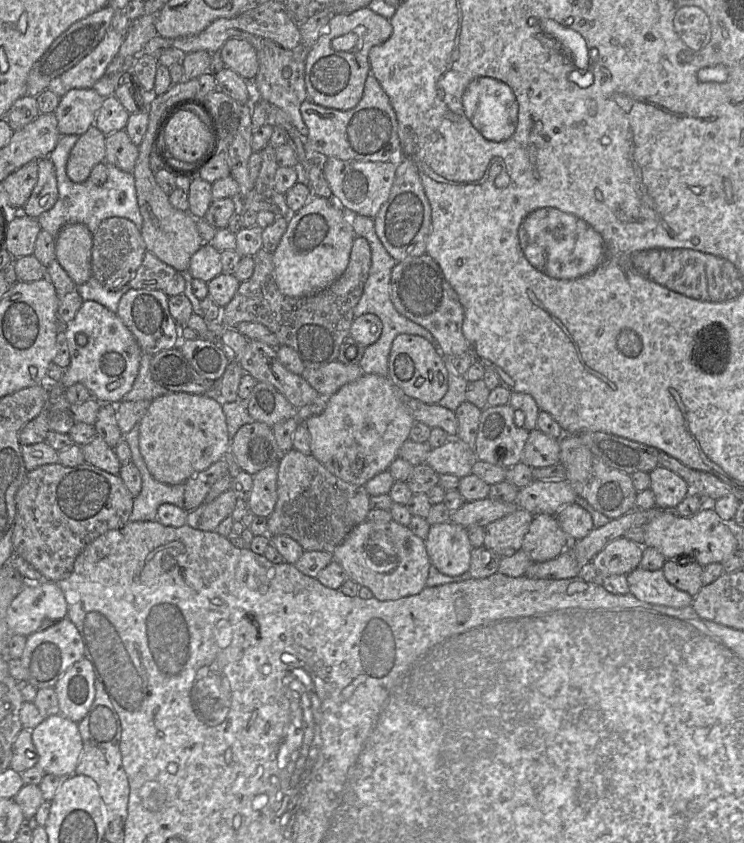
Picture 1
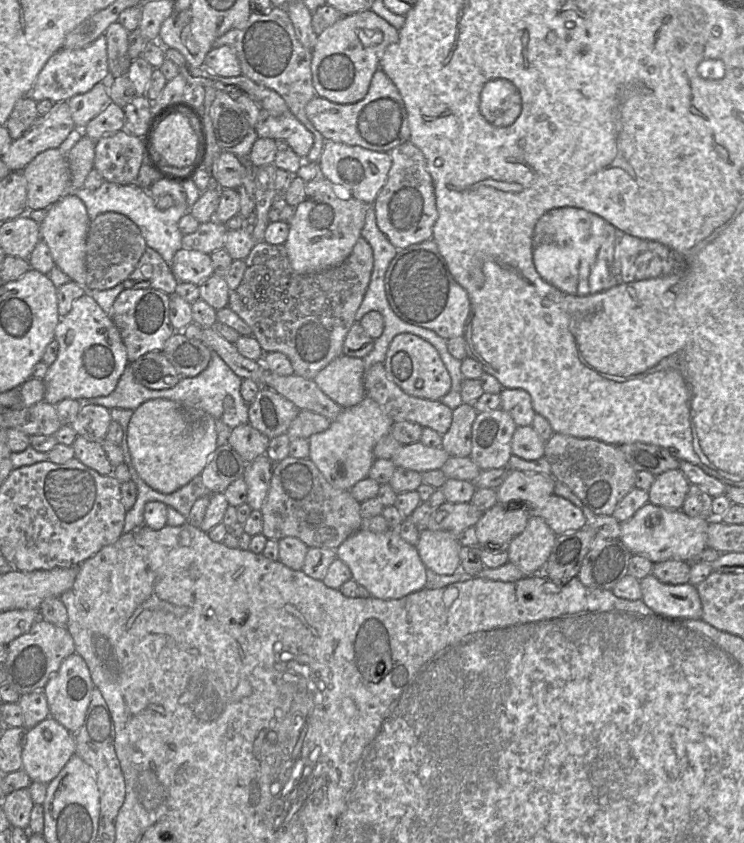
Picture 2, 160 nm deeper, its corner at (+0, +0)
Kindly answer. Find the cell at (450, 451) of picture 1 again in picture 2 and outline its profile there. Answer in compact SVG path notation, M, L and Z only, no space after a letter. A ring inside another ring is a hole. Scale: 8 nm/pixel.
M423 443L402 445L391 458L397 468L406 468L423 473L441 469L450 455L442 447L429 447Z

